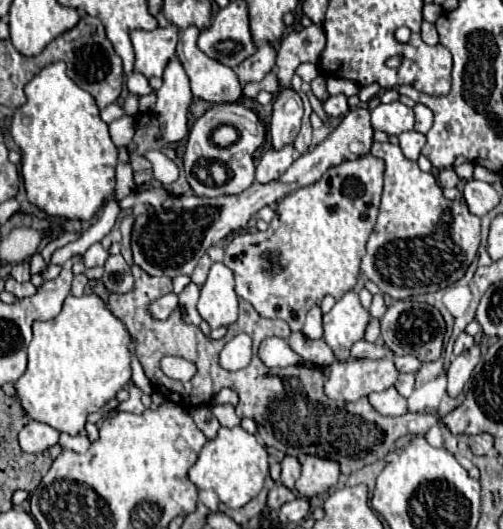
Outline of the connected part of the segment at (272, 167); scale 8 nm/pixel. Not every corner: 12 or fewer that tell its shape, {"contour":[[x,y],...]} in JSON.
{"contour":[[293,146],[267,150],[255,182],[277,180],[291,164]]}

